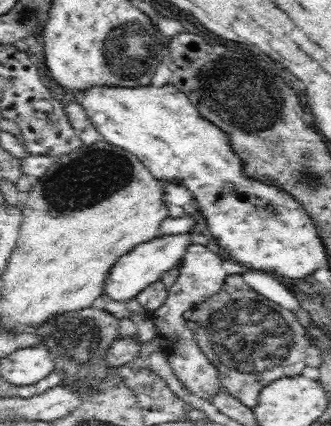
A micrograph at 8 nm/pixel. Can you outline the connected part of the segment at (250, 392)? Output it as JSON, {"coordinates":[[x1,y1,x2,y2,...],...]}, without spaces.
{"coordinates":[[228,274,224,284,215,296,195,308,187,321,190,330,194,332,198,344,208,360,217,368,222,383,227,391,240,399,246,406,253,408,258,393,264,385,283,376,300,374,305,367,306,348,310,345,307,330,300,326,297,317,282,306,272,304,268,298,250,288,240,274]]}

